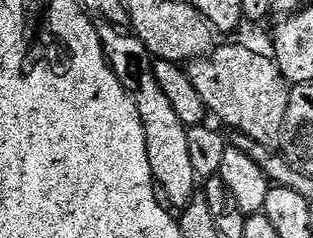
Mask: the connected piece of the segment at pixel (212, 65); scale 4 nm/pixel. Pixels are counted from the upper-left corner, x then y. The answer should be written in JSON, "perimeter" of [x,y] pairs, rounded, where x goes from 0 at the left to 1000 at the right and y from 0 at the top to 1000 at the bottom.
{"perimeter":[[[703,193],[681,227],[658,227],[617,239],[597,265],[594,290],[607,319],[607,353],[620,353],[633,403],[645,403],[645,437],[665,462],[668,483],[681,500],[706,496],[732,529],[732,550],[799,571],[799,588],[824,605],[869,613],[891,601],[907,559],[927,353],[901,319],[879,256],[853,223],[850,231],[827,227],[824,214],[802,210],[792,193]]]}

